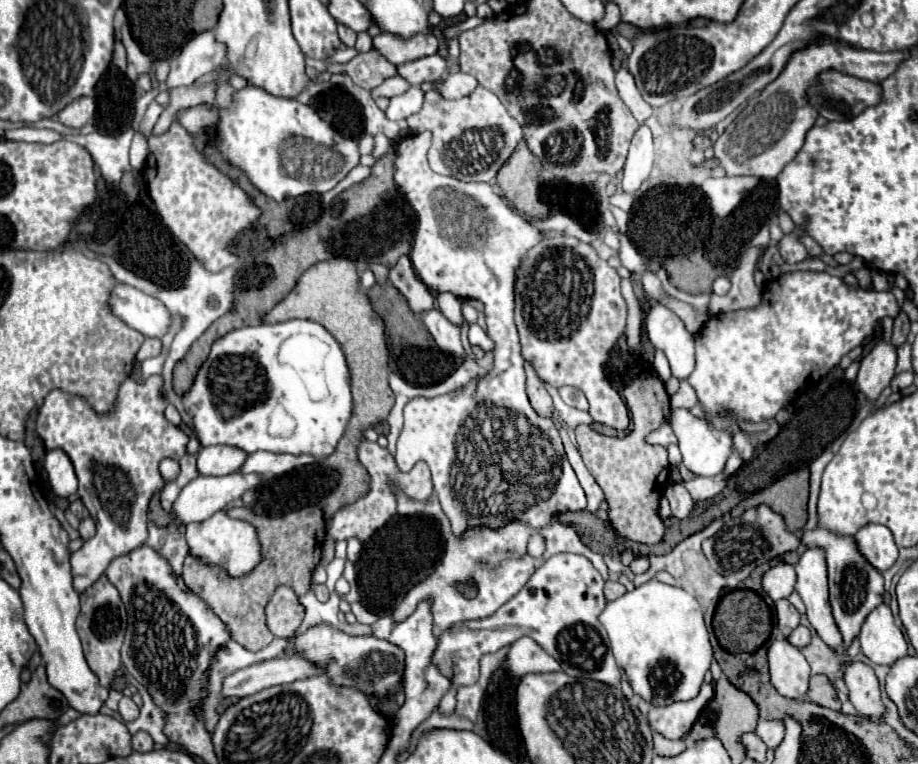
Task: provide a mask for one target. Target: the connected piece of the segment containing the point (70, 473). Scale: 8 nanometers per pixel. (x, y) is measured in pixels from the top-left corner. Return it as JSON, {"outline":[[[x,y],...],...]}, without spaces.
{"outline":[[[49,450],[45,458],[45,470],[49,474],[49,484],[53,492],[61,498],[67,498],[77,492],[77,476],[73,462],[63,450]]]}

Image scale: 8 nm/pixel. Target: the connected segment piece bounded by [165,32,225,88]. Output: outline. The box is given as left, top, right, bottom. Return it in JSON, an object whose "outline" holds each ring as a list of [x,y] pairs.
{"outline":[[[213,32],[197,34],[193,40],[187,42],[181,54],[175,60],[171,60],[171,72],[165,84],[167,88],[189,86],[203,74],[217,70],[223,64],[223,58],[225,46],[215,42]]]}

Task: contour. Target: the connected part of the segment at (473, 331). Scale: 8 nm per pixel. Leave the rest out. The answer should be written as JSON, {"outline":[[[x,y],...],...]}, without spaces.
{"outline":[[[469,324],[469,342],[481,346],[485,352],[493,350],[493,344],[491,344],[491,340],[487,338],[487,332],[485,332],[479,324]]]}

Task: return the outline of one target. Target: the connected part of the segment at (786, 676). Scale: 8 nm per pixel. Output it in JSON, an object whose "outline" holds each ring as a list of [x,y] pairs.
{"outline":[[[773,640],[769,644],[771,684],[785,698],[803,698],[809,690],[809,664],[799,648],[787,640]]]}

